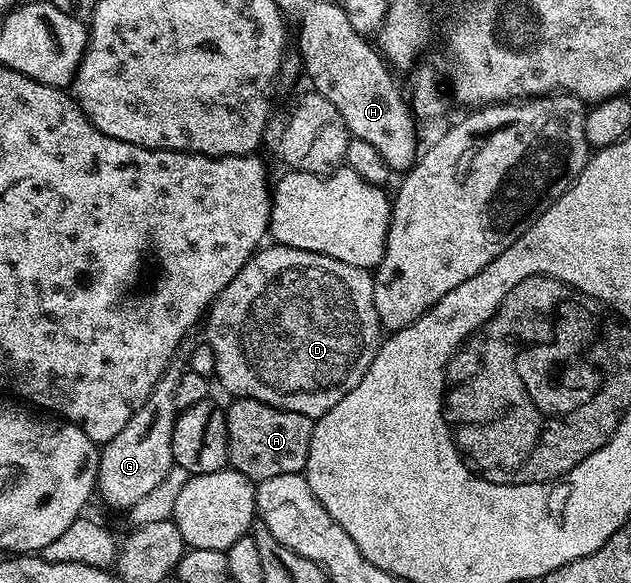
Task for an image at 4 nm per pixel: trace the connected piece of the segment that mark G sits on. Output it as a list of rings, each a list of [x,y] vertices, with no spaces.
[[[184,342],[175,351],[175,357],[167,363],[167,369],[153,386],[153,390],[145,398],[145,402],[125,422],[117,438],[102,445],[99,453],[99,478],[97,496],[100,496],[111,508],[130,510],[135,503],[141,502],[146,494],[162,484],[169,474],[175,459],[173,458],[173,426],[177,409],[175,394],[177,382],[181,382],[183,373],[188,371],[192,345]]]

